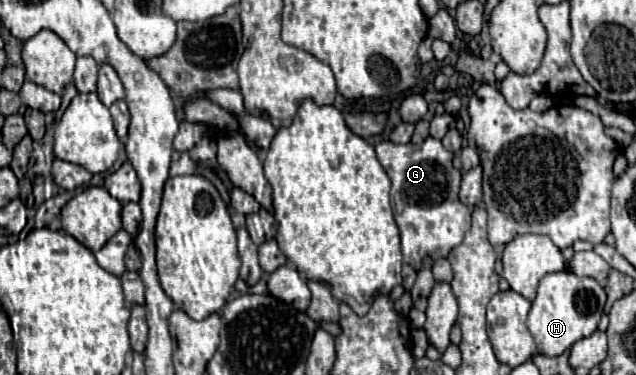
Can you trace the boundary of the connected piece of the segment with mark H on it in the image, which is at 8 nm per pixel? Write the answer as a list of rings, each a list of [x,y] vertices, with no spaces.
[[[570,272],[546,274],[540,280],[538,296],[532,302],[526,320],[528,330],[536,340],[538,352],[544,356],[560,356],[562,352],[570,350],[576,340],[596,332],[604,304],[606,304],[606,292],[596,280],[578,278]]]

